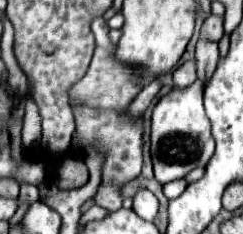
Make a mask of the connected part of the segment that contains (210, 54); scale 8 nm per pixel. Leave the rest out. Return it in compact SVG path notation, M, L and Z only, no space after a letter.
M199 37L195 59L197 59L197 79L201 79L203 83L207 83L209 77L213 75L215 67L217 67L217 61L219 61L217 43Z

